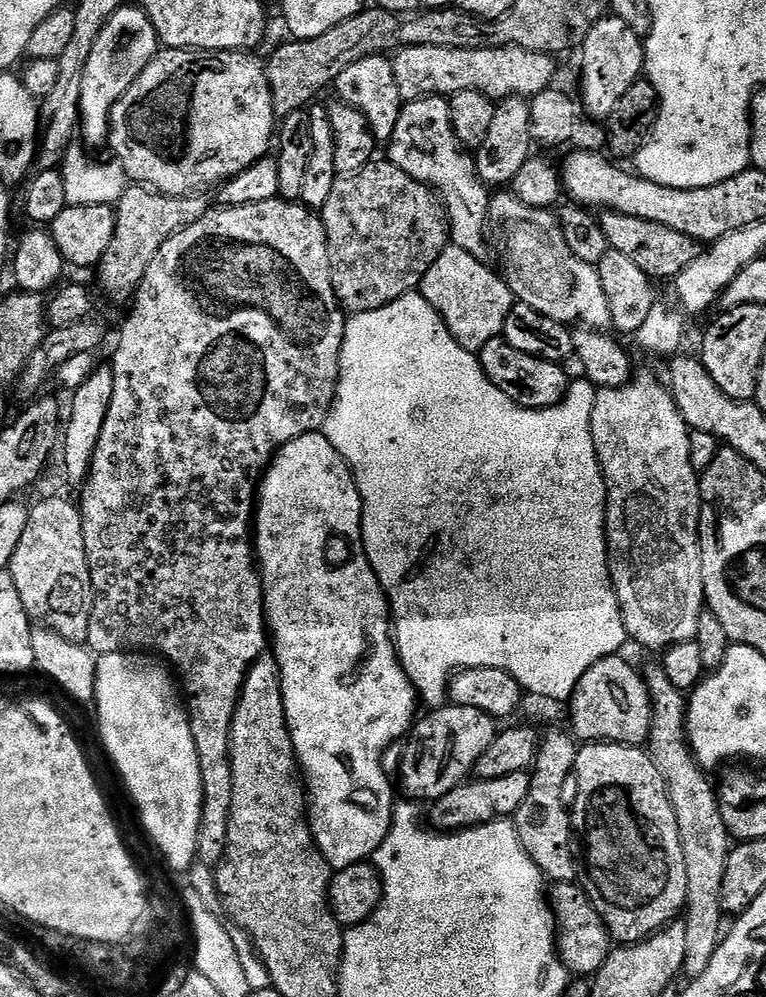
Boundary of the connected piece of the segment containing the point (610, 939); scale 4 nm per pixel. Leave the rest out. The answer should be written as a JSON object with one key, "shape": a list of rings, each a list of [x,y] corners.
{"shape":[[[560,882],[551,889],[550,900],[558,923],[558,951],[571,973],[580,978],[592,978],[599,972],[614,947],[614,937],[609,931],[602,912],[592,905],[587,887],[579,888],[576,882]]]}

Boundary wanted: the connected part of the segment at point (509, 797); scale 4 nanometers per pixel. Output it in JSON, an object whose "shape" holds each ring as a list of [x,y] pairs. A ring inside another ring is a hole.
{"shape":[[[519,772],[518,774],[506,774],[504,778],[490,778],[489,780],[477,780],[475,778],[469,779],[467,782],[458,785],[454,790],[450,790],[450,794],[446,794],[440,800],[435,801],[434,807],[436,808],[432,812],[432,820],[431,823],[435,825],[437,829],[443,830],[445,832],[458,832],[461,828],[477,828],[479,824],[489,824],[490,822],[494,822],[495,820],[507,820],[509,818],[515,817],[515,812],[519,810],[520,807],[523,806],[524,803],[529,803],[530,797],[534,792],[534,780],[528,772]]]}

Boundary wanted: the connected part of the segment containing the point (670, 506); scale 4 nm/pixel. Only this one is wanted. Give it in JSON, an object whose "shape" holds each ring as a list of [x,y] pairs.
{"shape":[[[637,375],[620,388],[600,388],[596,393],[594,402],[594,418],[592,419],[592,433],[594,446],[600,459],[600,468],[604,471],[604,484],[608,487],[608,502],[604,510],[604,522],[608,533],[608,573],[612,584],[616,587],[616,597],[622,610],[624,625],[629,637],[637,640],[644,648],[660,648],[667,650],[675,644],[687,640],[696,640],[698,634],[699,618],[706,611],[704,598],[704,583],[702,582],[702,550],[700,549],[700,476],[696,467],[690,462],[690,438],[692,432],[676,399],[667,383],[655,380],[652,376]]]}

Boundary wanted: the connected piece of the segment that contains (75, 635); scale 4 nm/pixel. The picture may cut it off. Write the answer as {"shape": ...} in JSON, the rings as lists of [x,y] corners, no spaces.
{"shape":[[[48,496],[31,505],[26,531],[22,533],[22,542],[18,542],[18,550],[14,550],[10,571],[25,608],[37,608],[49,620],[45,621],[69,640],[87,637],[97,590],[80,510],[73,501],[71,504],[60,496]]]}

